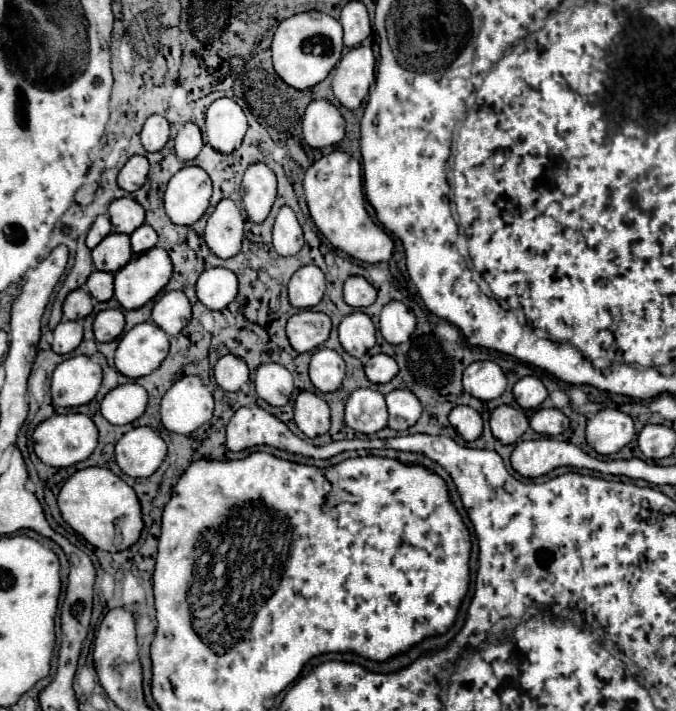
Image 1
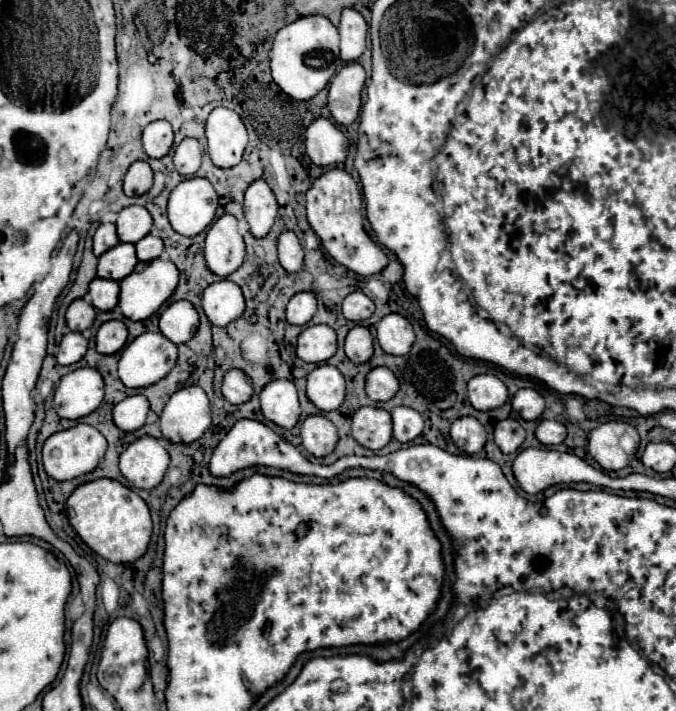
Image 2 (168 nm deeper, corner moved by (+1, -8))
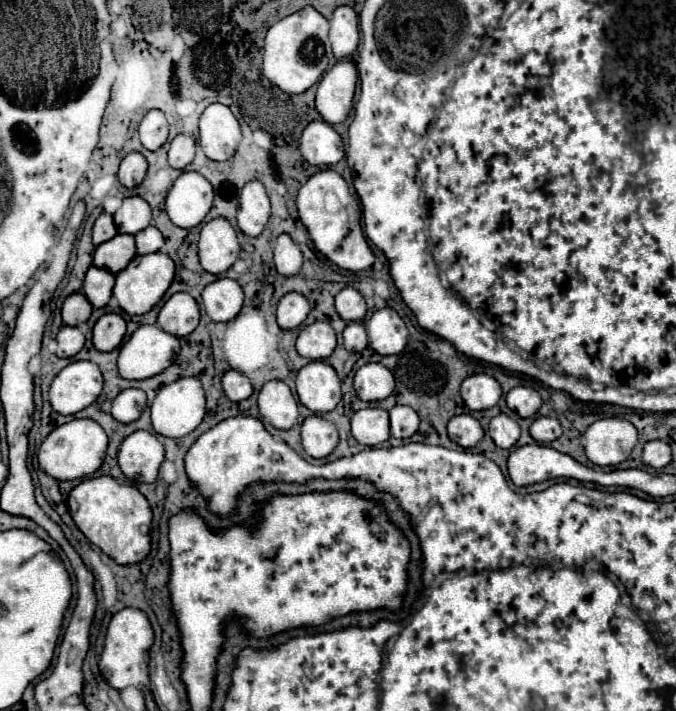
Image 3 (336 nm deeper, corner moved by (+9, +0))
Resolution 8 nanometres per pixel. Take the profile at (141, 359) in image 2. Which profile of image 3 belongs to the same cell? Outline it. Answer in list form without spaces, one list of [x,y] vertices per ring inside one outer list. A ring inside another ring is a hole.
[[[139,326],[131,338],[121,346],[117,368],[119,376],[127,380],[151,378],[163,372],[179,350],[179,340],[159,326]]]

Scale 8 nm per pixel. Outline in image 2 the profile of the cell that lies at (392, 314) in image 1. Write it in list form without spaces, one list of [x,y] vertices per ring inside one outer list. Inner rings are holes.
[[[387,314],[377,326],[377,340],[383,352],[391,356],[405,356],[415,342],[415,332],[409,320],[401,314]]]

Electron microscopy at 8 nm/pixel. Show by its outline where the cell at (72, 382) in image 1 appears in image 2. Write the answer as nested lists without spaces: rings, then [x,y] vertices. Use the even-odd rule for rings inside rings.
[[[77,368],[61,378],[55,390],[55,412],[77,420],[99,408],[105,396],[103,378],[95,368]]]

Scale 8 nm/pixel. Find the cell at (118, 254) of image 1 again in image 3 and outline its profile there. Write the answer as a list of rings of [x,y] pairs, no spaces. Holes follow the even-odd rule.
[[[117,234],[115,238],[95,248],[93,266],[117,274],[131,262],[133,256],[135,256],[135,238],[131,234]]]

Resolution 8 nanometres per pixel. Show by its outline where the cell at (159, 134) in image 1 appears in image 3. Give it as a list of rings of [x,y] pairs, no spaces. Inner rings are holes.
[[[151,110],[139,124],[139,140],[147,150],[157,150],[165,144],[169,134],[167,118],[161,110]]]

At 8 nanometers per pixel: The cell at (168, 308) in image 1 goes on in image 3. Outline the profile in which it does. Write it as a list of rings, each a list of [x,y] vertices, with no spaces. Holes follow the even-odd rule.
[[[177,292],[161,308],[157,326],[177,338],[189,336],[199,324],[199,308],[191,294]]]

